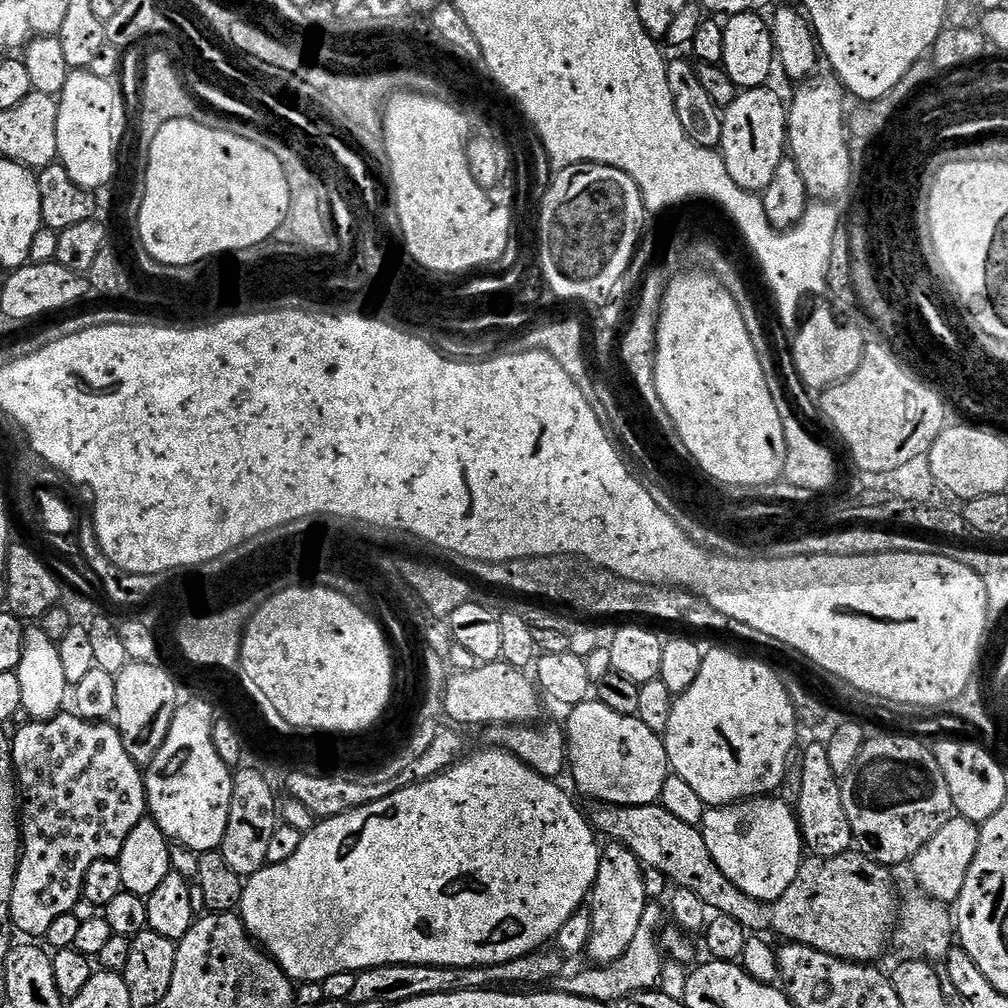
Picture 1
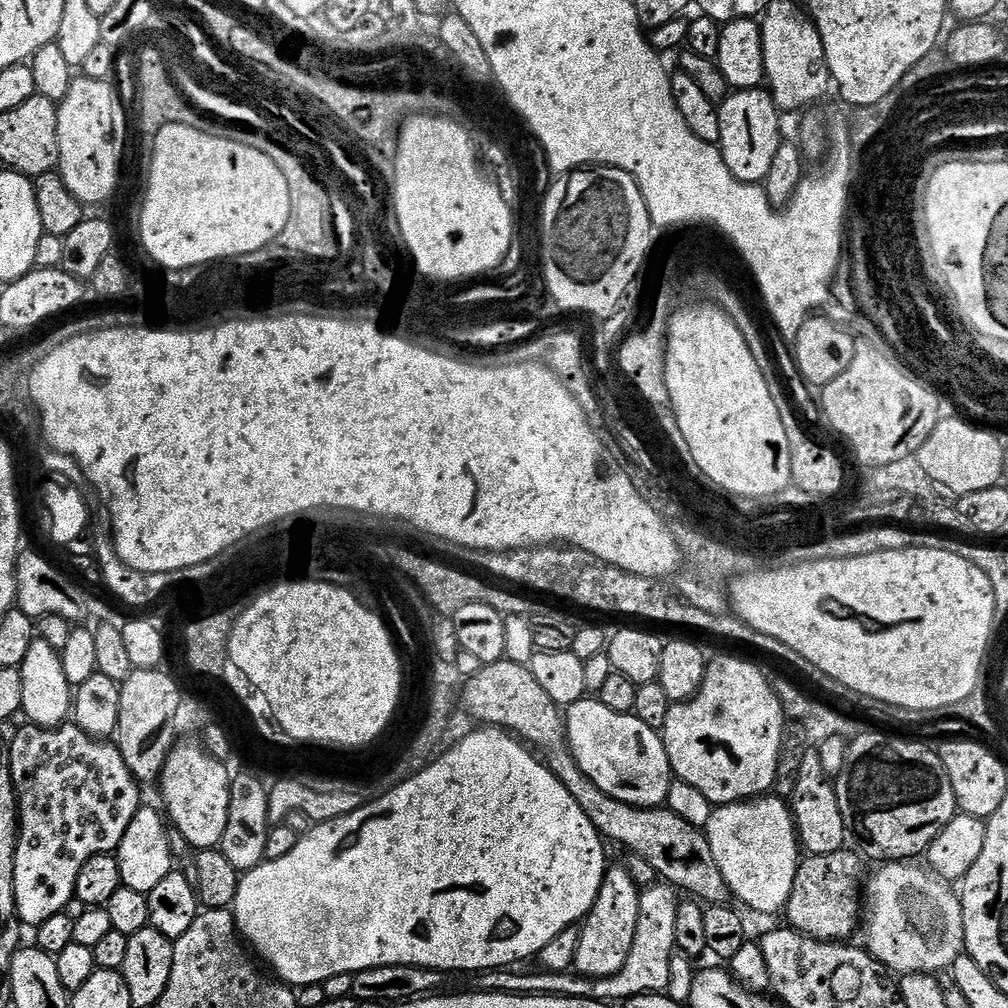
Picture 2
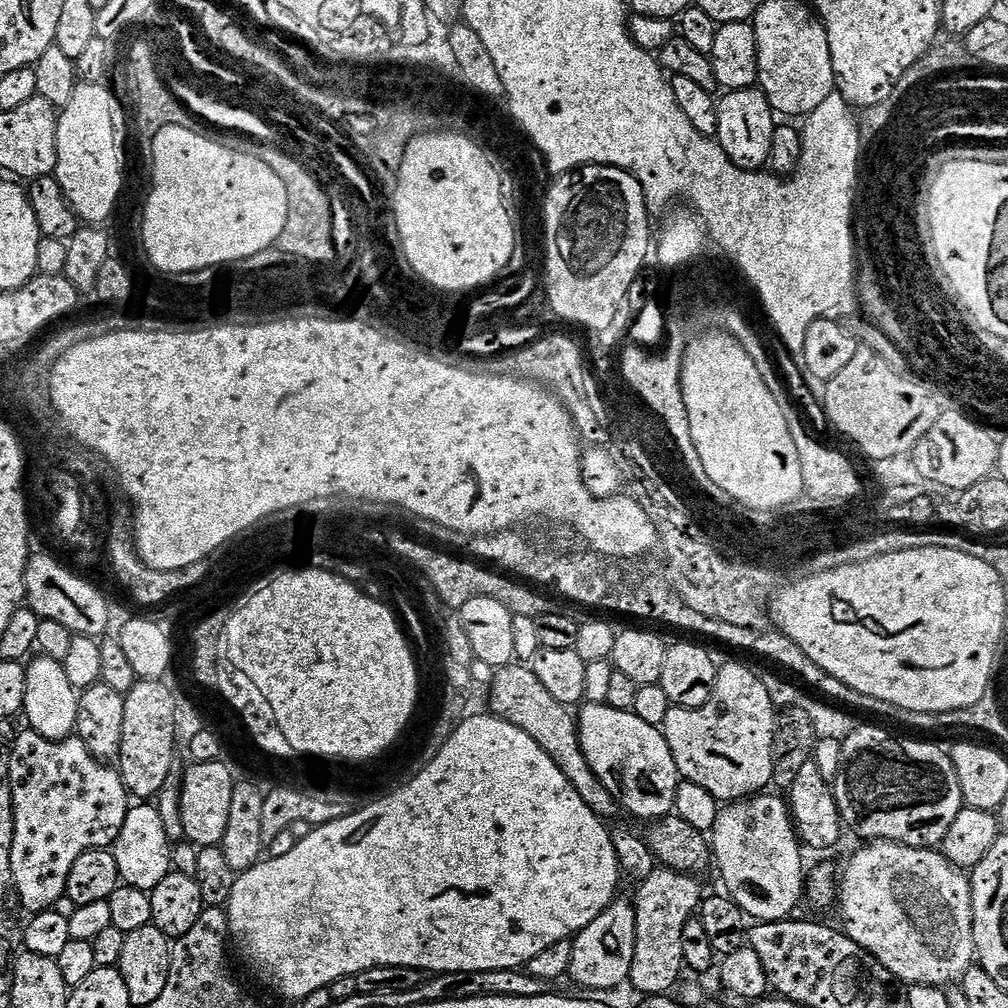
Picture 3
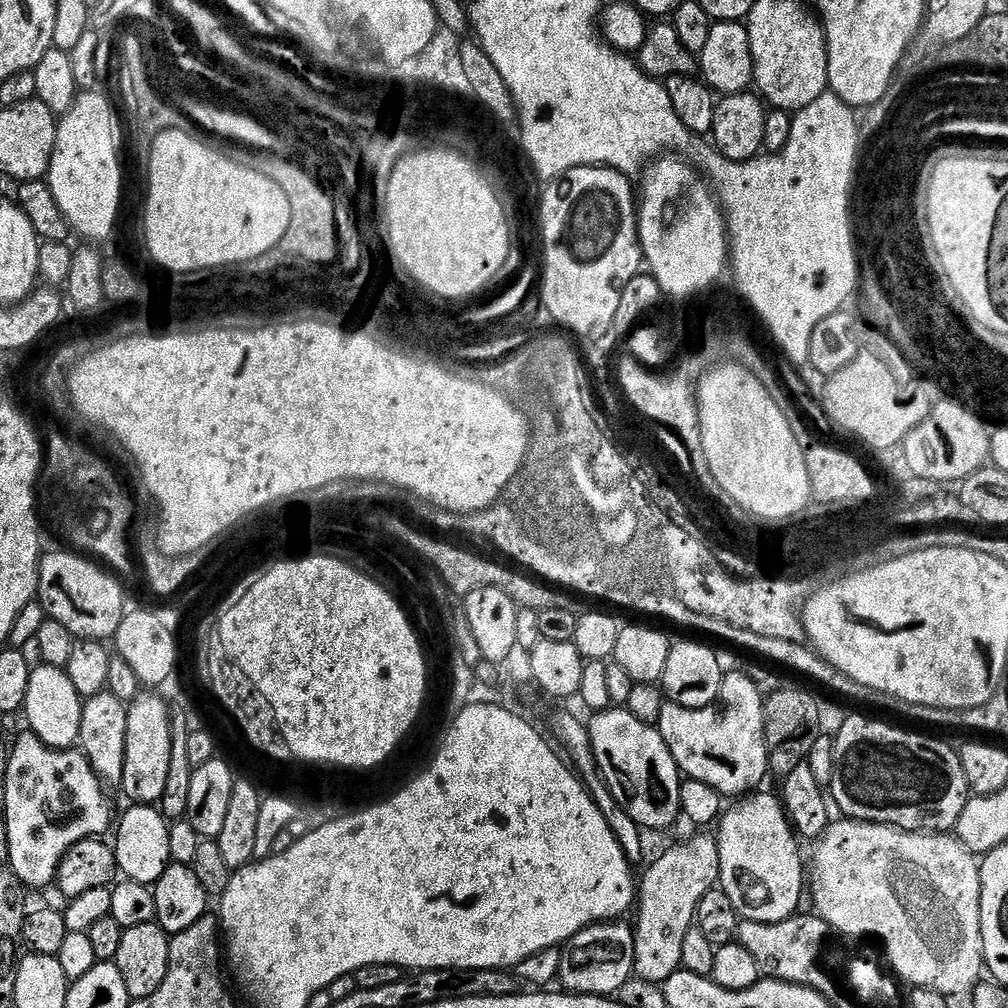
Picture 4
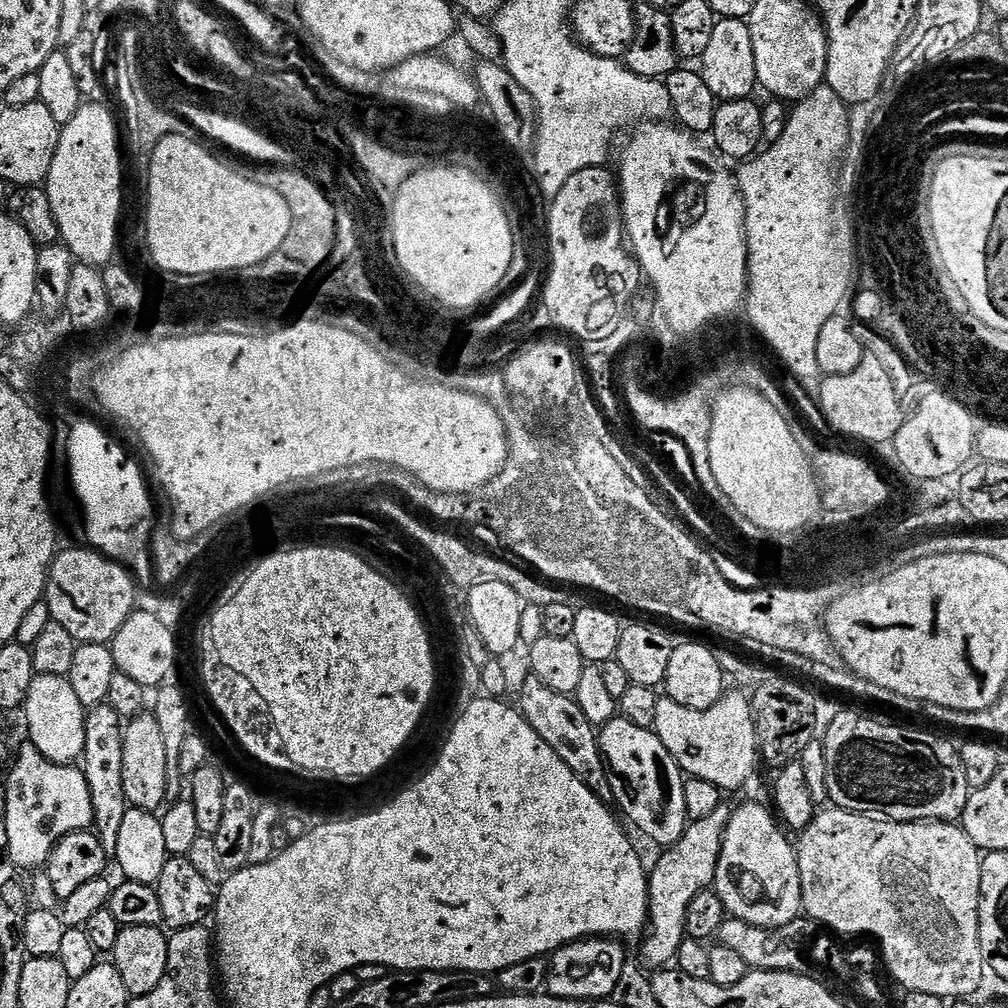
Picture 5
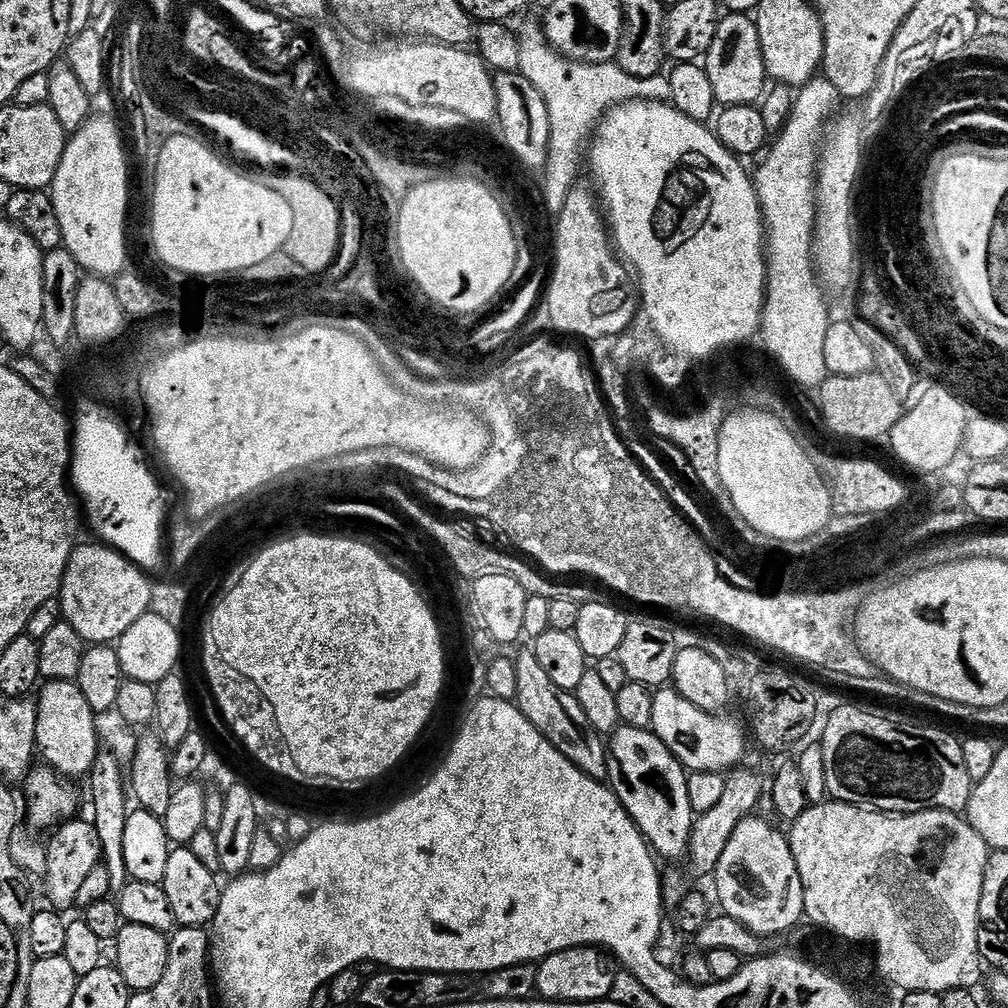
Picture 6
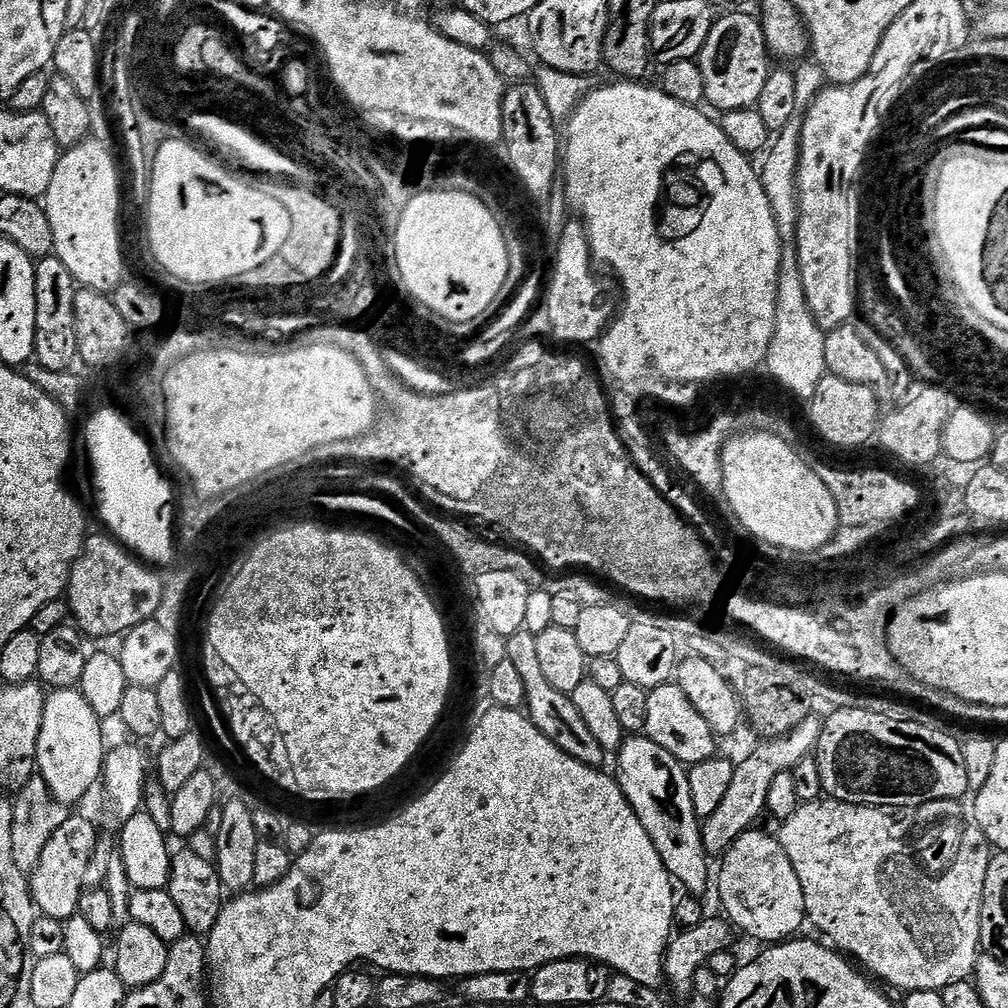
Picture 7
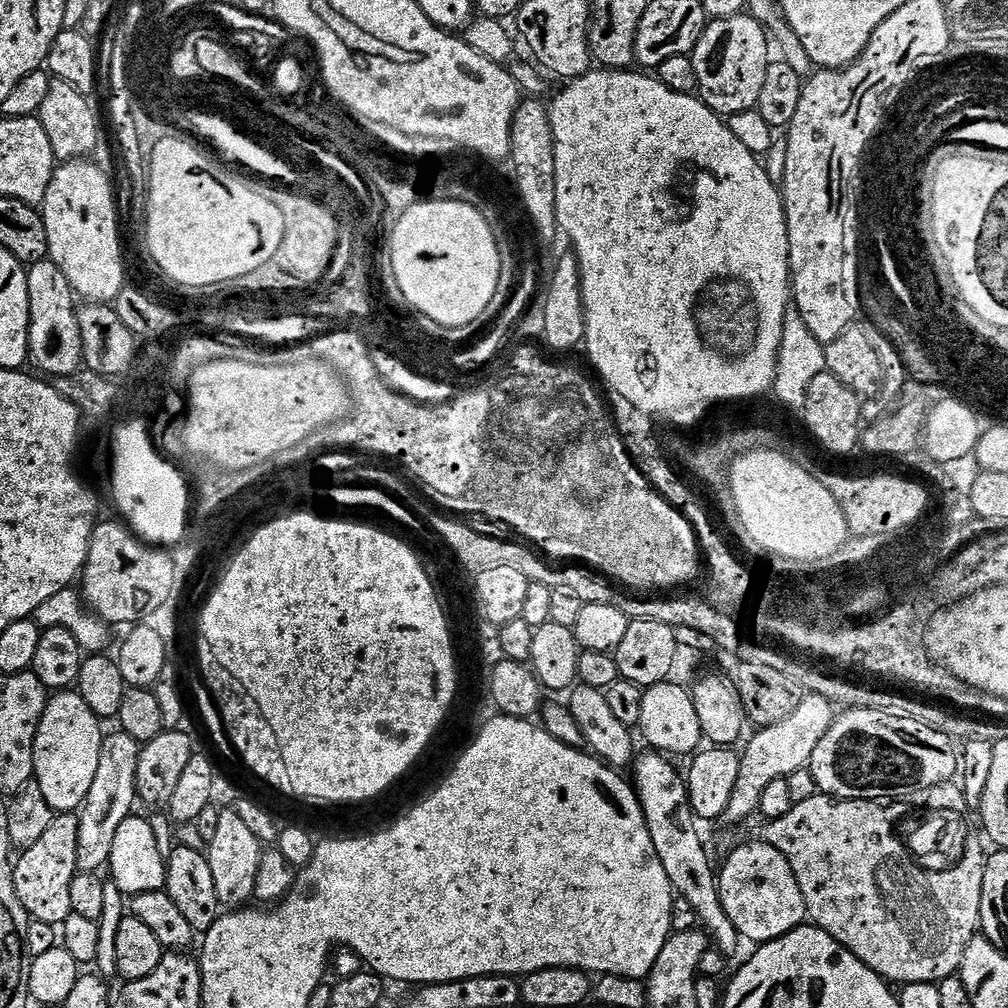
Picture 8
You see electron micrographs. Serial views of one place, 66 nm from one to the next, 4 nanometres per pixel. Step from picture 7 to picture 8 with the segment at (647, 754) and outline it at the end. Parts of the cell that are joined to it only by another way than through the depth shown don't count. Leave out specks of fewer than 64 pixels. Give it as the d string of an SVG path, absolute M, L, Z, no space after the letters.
M655 750L647 751L635 757L630 768L630 780L636 789L637 798L640 799L650 838L654 838L654 850L658 850L658 858L662 858L662 867L666 869L666 878L670 878L673 893L677 897L686 898L694 906L699 923L703 931L708 933L711 943L726 957L732 958L740 944L742 945L742 937L734 922L730 922L720 901L718 872L715 867L712 869L713 857L710 852L708 857L704 840L696 829L698 821L693 816L688 801L685 777L681 769L679 772L671 764L673 761L667 755Z

